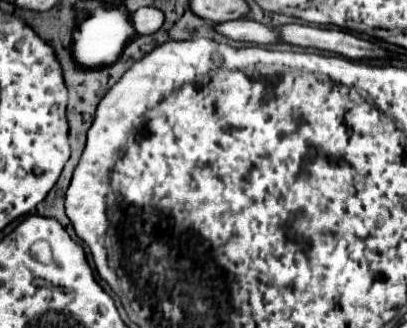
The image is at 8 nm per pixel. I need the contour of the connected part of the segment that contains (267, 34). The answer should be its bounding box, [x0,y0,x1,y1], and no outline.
[213,19,279,45]

